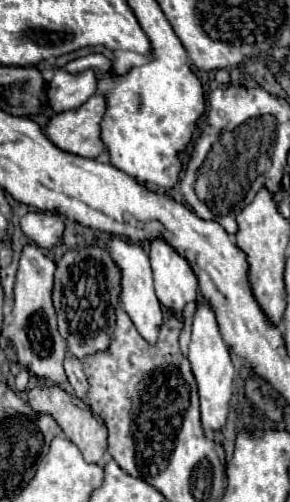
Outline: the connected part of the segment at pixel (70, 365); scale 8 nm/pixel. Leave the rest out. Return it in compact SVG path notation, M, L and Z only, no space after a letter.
M67 355L65 357L65 373L67 373L69 383L73 385L77 397L85 397L87 395L87 389L89 389L89 383L87 383L87 377L83 373L81 361L75 359L73 355Z

